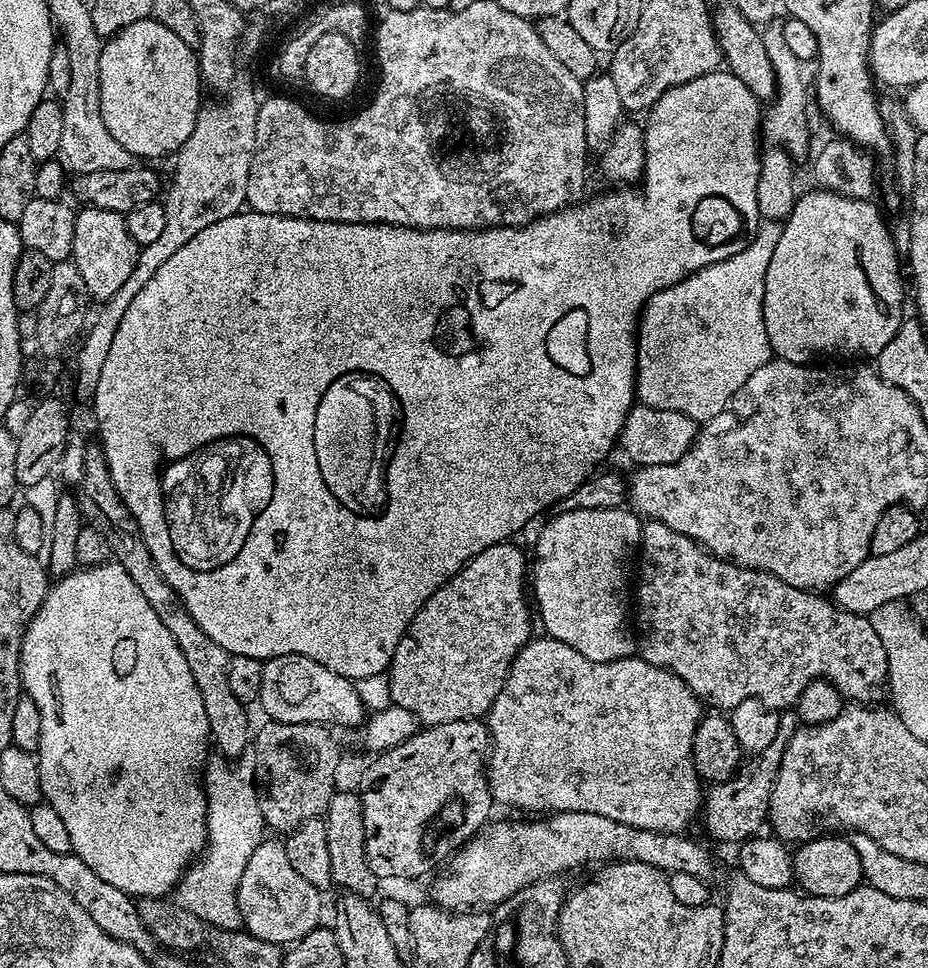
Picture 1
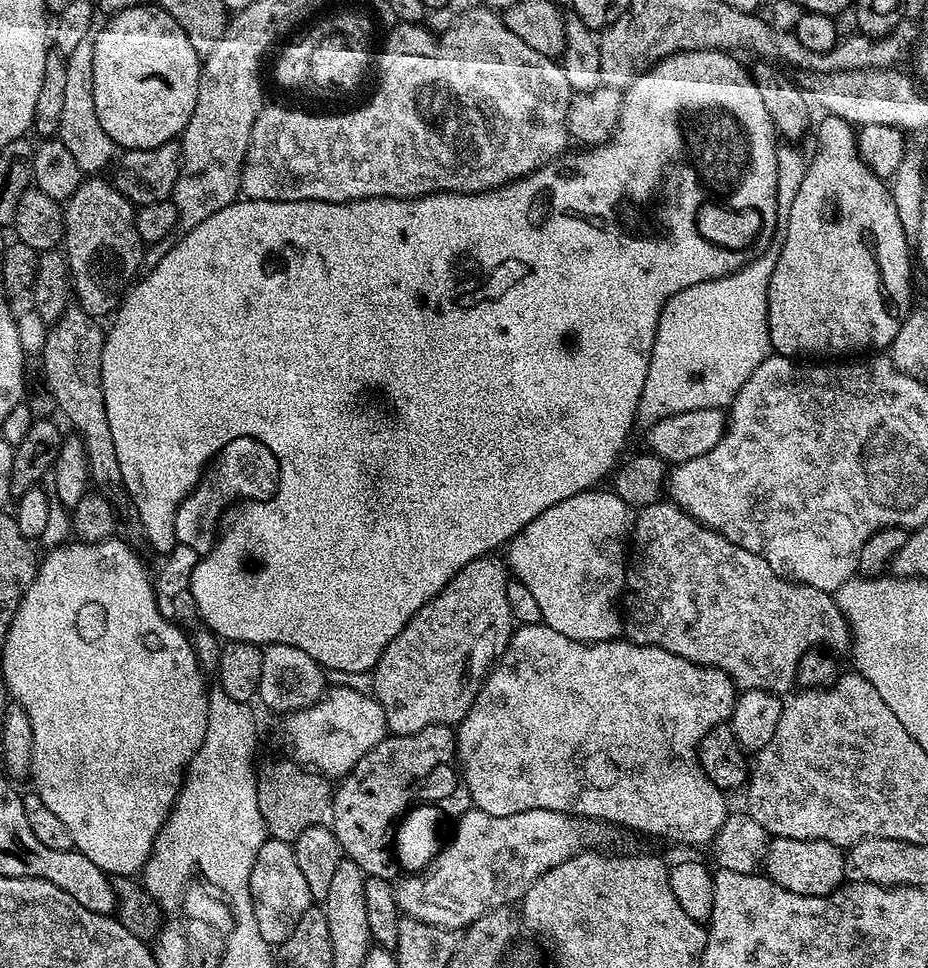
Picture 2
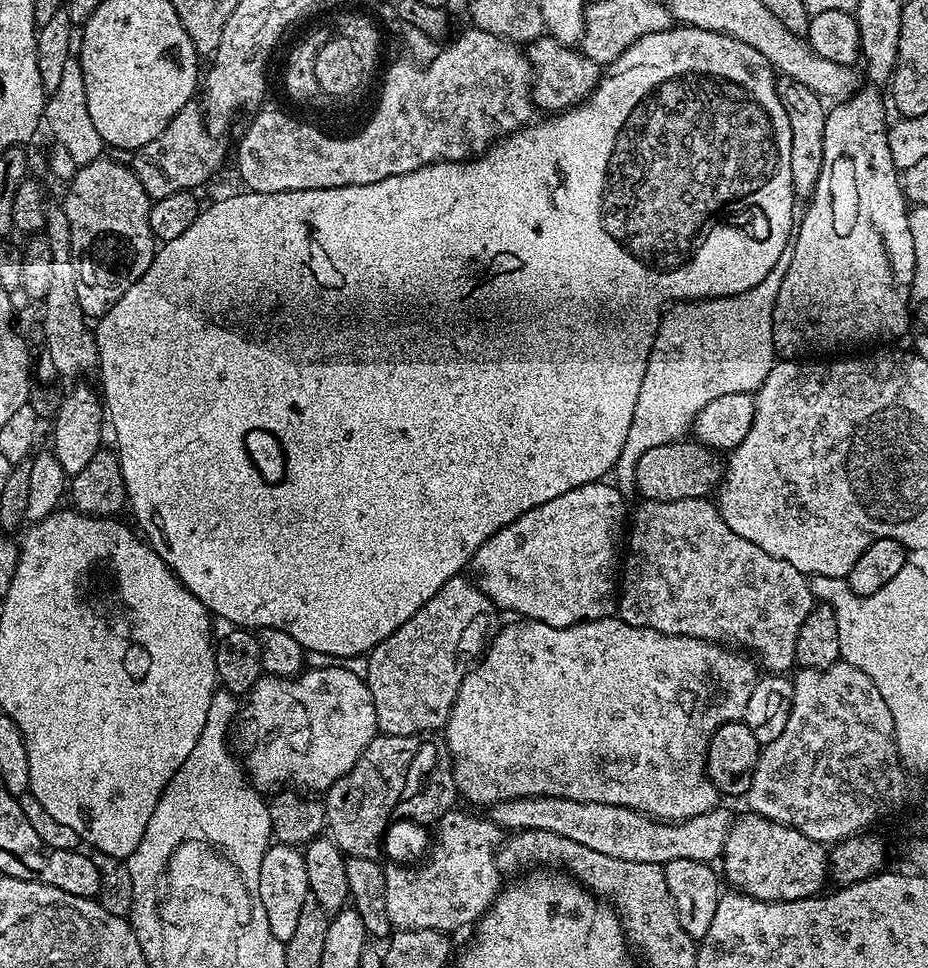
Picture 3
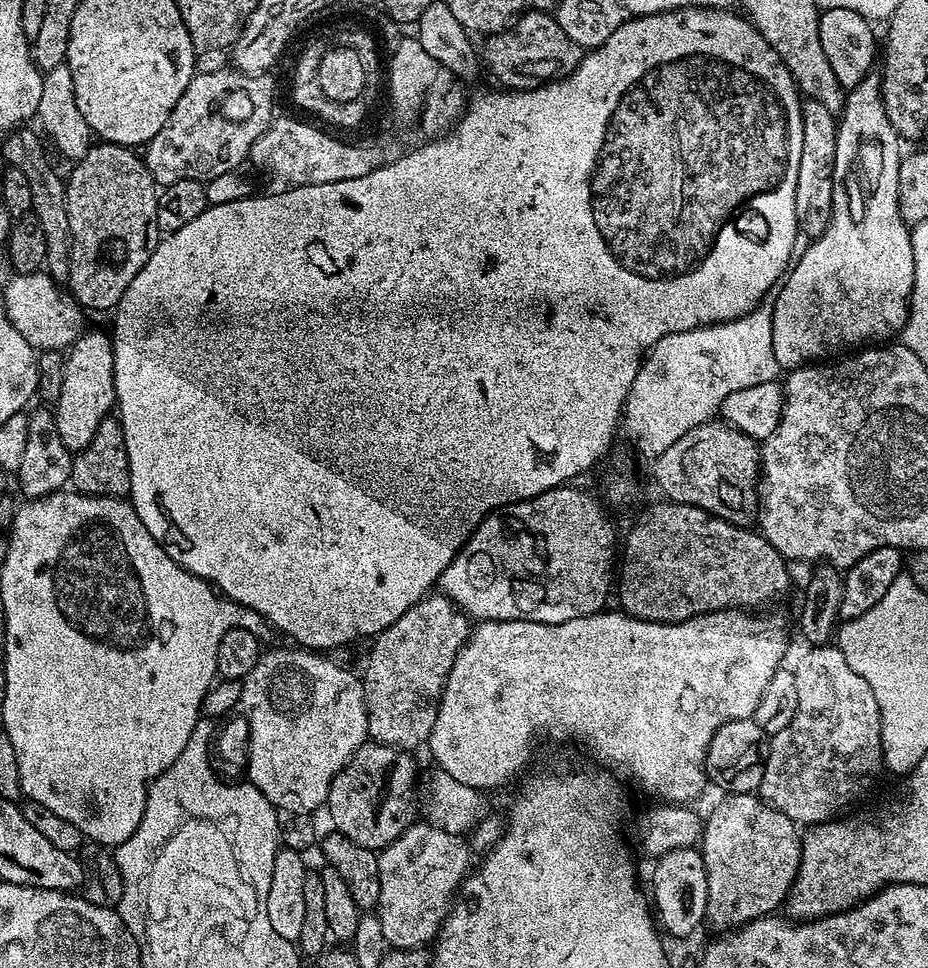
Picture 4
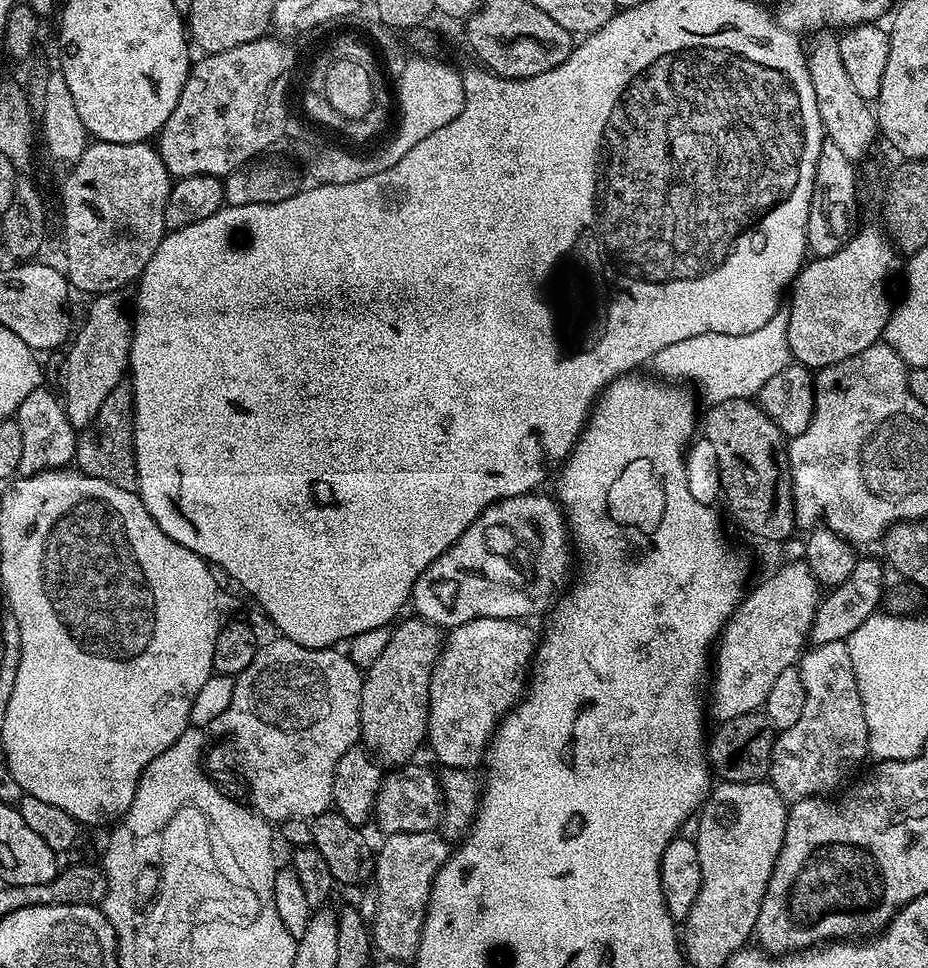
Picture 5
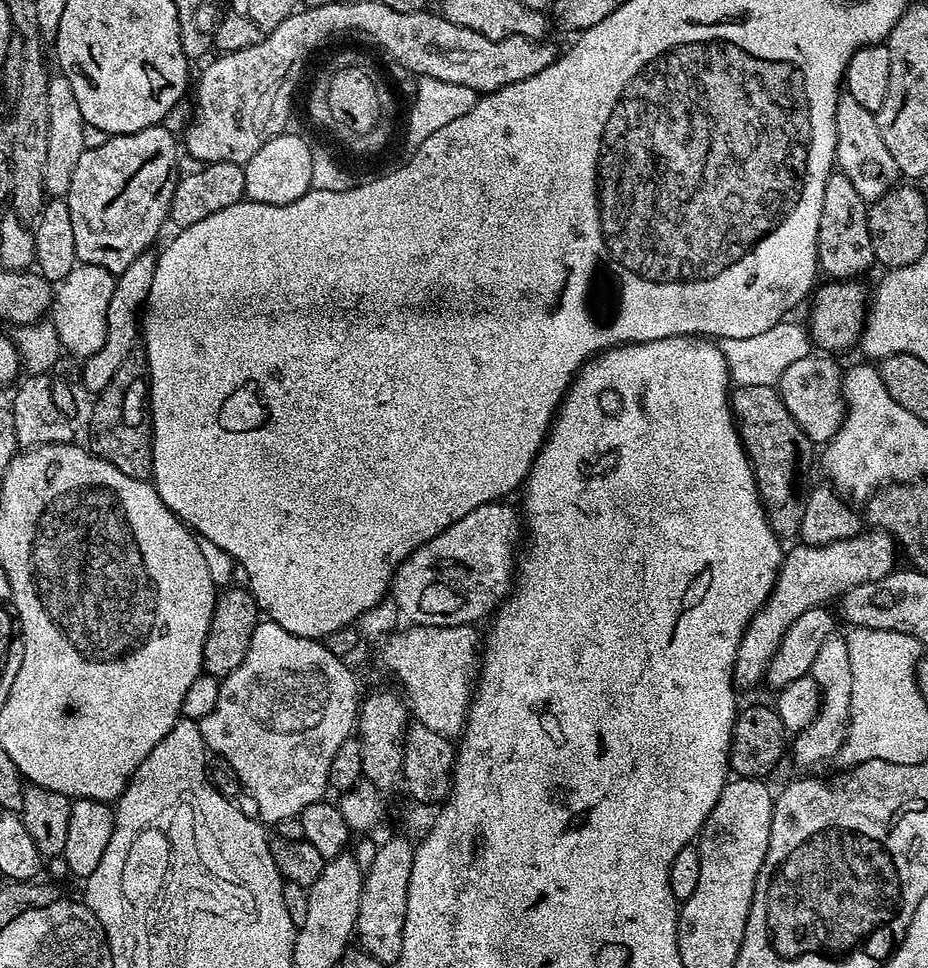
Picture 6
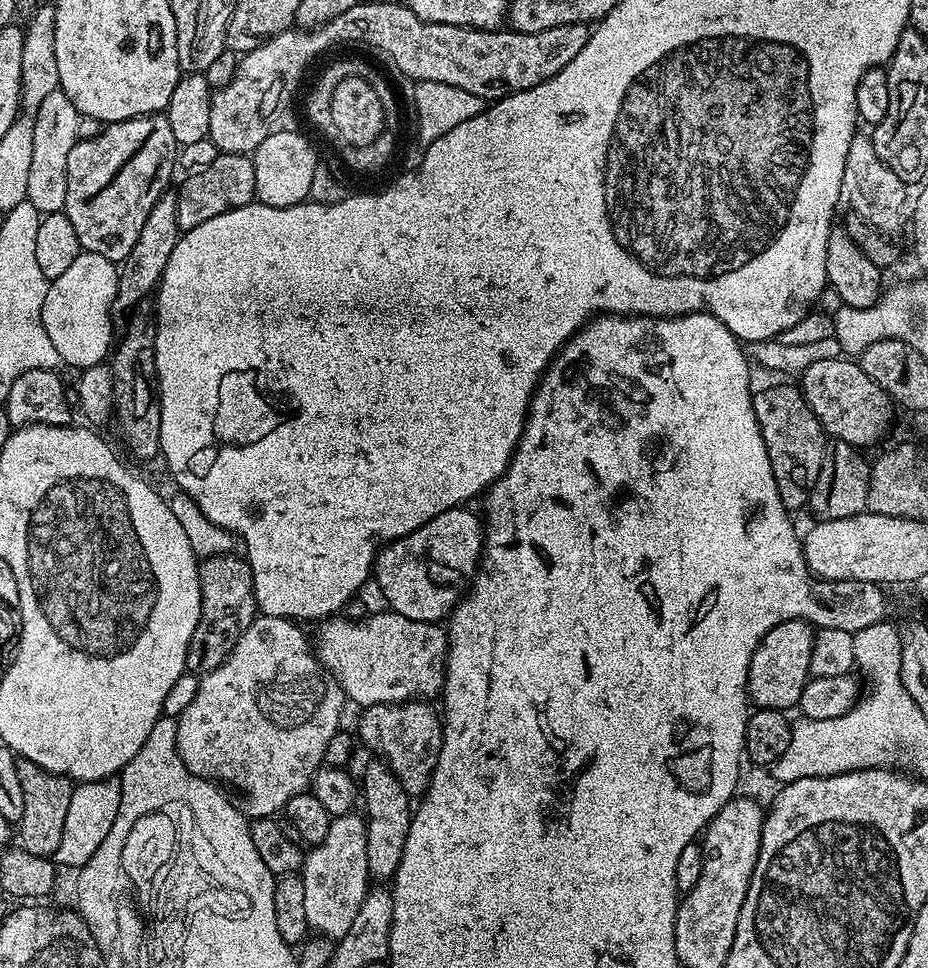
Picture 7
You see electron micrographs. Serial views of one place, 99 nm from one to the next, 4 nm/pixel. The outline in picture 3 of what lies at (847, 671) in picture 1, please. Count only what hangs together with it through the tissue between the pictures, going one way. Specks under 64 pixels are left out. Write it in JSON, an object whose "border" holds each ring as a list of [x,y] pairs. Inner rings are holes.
{"border":[[[699,496],[698,498],[686,498],[685,500],[675,500],[674,502],[654,502],[653,500],[644,500],[640,502],[640,505],[636,508],[636,513],[631,513],[630,516],[630,527],[626,532],[626,544],[628,540],[628,553],[623,553],[622,556],[622,575],[618,580],[618,616],[619,619],[624,620],[630,626],[635,628],[649,628],[650,630],[658,630],[662,634],[667,636],[689,636],[690,638],[698,638],[699,640],[710,640],[713,642],[723,642],[725,645],[739,646],[741,649],[747,650],[755,659],[758,661],[759,667],[763,669],[765,673],[768,674],[784,674],[789,670],[788,667],[793,667],[796,658],[796,635],[798,630],[802,626],[802,622],[806,620],[806,614],[810,614],[814,607],[814,599],[812,600],[812,588],[808,583],[810,583],[809,577],[803,572],[794,570],[794,566],[790,566],[790,562],[782,562],[778,558],[774,558],[770,554],[766,554],[766,550],[758,550],[758,546],[754,546],[754,542],[746,542],[746,538],[741,538],[738,534],[734,534],[734,530],[730,530],[730,526],[726,526],[726,522],[720,517],[720,509],[715,503],[711,504],[711,499]]]}

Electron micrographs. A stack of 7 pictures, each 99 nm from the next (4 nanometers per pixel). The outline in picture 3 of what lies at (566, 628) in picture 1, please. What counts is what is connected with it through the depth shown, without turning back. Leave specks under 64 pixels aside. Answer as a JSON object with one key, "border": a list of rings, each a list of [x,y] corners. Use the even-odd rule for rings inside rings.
{"border":[[[597,482],[583,484],[574,490],[566,490],[566,494],[558,494],[558,498],[550,498],[550,502],[542,502],[542,506],[534,506],[530,510],[526,510],[526,514],[522,514],[518,519],[510,522],[502,530],[498,530],[490,538],[486,538],[486,542],[482,542],[482,546],[478,546],[478,550],[472,556],[470,565],[470,572],[474,577],[476,587],[483,590],[491,598],[497,609],[504,611],[505,608],[508,612],[517,612],[515,615],[525,620],[546,622],[546,626],[565,628],[566,626],[583,624],[585,620],[602,619],[613,611],[614,597],[618,592],[618,552],[616,556],[616,543],[619,540],[621,543],[622,533],[626,528],[624,504],[626,504],[626,498],[616,489],[615,483]]]}

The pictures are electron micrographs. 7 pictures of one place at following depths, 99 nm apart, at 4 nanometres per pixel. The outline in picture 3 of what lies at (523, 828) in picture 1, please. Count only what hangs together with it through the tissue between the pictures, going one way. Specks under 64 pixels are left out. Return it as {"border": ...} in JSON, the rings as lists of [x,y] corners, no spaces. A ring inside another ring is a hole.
{"border":[[[451,810],[435,821],[434,843],[423,862],[415,866],[389,863],[386,874],[386,914],[393,929],[399,930],[438,930],[455,933],[455,928],[475,925],[496,901],[496,893],[502,887],[502,873],[496,865],[496,850],[502,843],[502,829],[483,815],[471,816],[468,812]]]}

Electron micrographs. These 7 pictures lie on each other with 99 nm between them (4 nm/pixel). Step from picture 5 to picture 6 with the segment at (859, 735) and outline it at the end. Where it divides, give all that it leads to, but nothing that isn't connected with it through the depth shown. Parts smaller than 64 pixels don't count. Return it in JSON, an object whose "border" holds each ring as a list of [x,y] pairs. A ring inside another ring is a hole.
{"border":[[[839,635],[832,637],[819,648],[818,654],[814,657],[814,666],[810,673],[818,682],[820,687],[820,713],[810,722],[808,728],[795,733],[793,742],[790,744],[790,756],[793,756],[804,770],[812,770],[815,764],[823,760],[831,761],[844,740],[844,733],[848,726],[848,715],[850,714],[850,690],[852,679],[850,678],[850,650],[847,639]]]}

